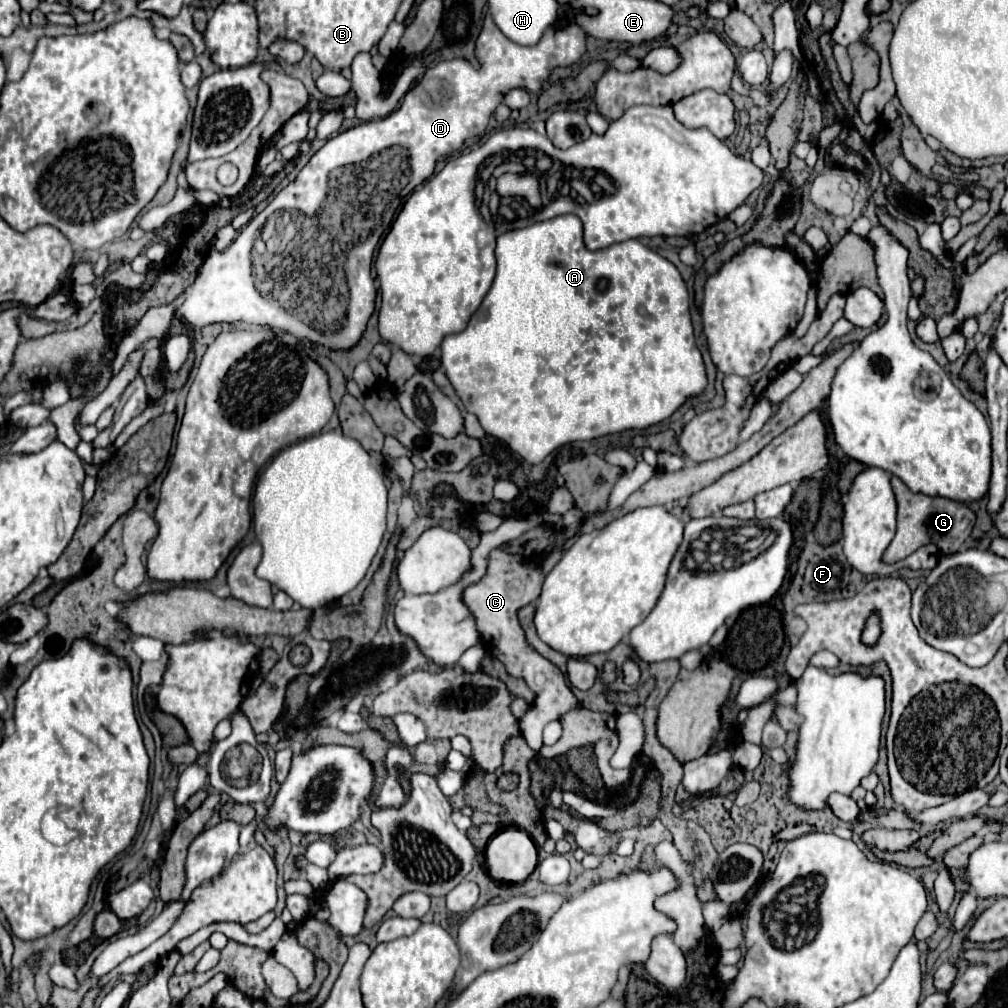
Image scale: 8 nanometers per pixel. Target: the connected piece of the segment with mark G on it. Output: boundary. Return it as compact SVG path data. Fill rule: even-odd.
M891 477L891 485L895 491L899 509L897 509L897 535L885 551L887 563L897 563L909 557L919 547L929 545L929 543L937 545L943 553L959 551L959 547L969 537L975 525L975 513L967 505L945 499L945 497L927 497L921 493L911 493L909 487L899 477Z

